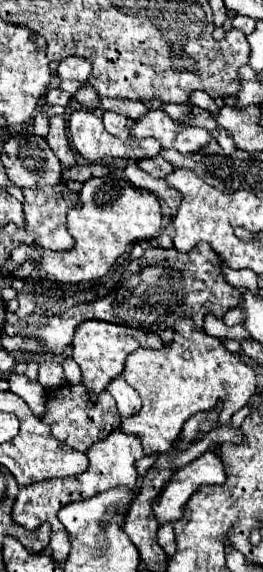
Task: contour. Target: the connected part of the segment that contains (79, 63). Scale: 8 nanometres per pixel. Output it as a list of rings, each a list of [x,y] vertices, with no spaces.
[[[71,56],[71,58],[61,60],[59,68],[57,68],[57,76],[61,80],[87,82],[89,74],[91,74],[91,64],[85,58],[79,58],[79,56]]]

